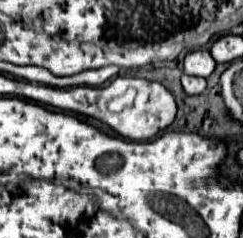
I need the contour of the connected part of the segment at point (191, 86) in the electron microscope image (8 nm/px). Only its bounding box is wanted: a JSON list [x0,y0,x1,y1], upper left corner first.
[182,76,206,96]

